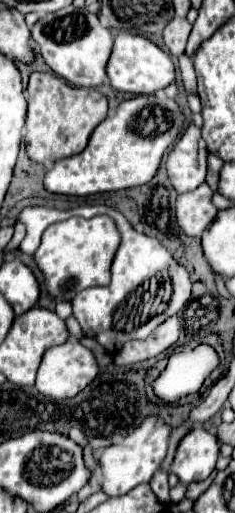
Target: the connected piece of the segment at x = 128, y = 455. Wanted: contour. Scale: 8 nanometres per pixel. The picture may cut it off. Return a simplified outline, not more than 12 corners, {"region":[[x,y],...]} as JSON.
{"region":[[147,417],[101,453],[101,491],[121,497],[149,483],[171,427]]}

